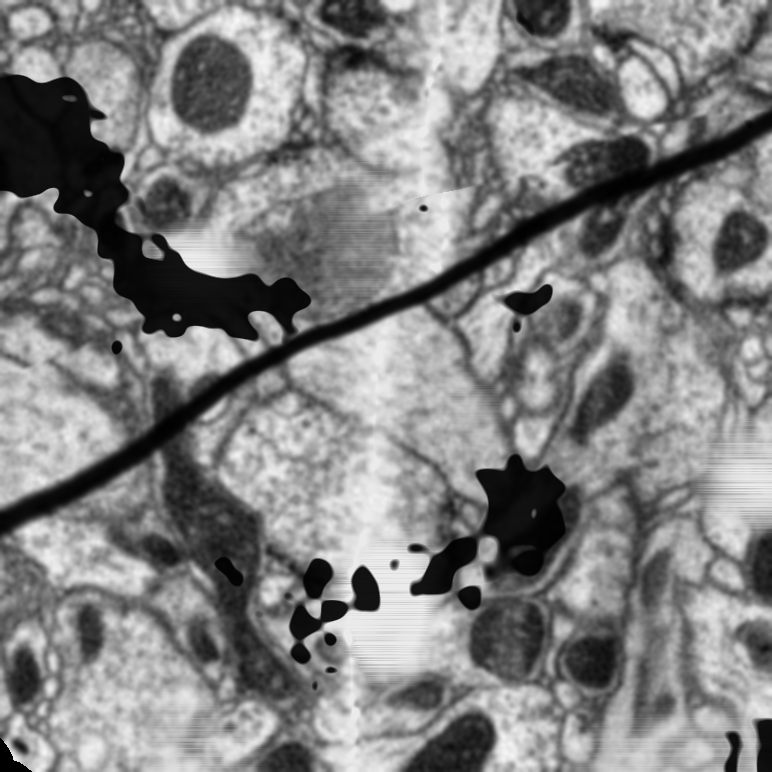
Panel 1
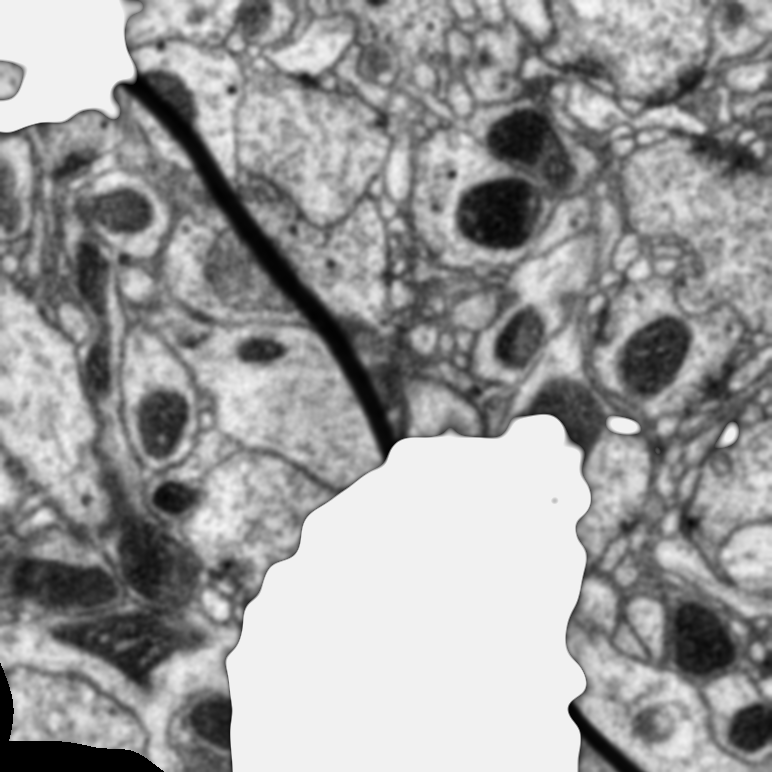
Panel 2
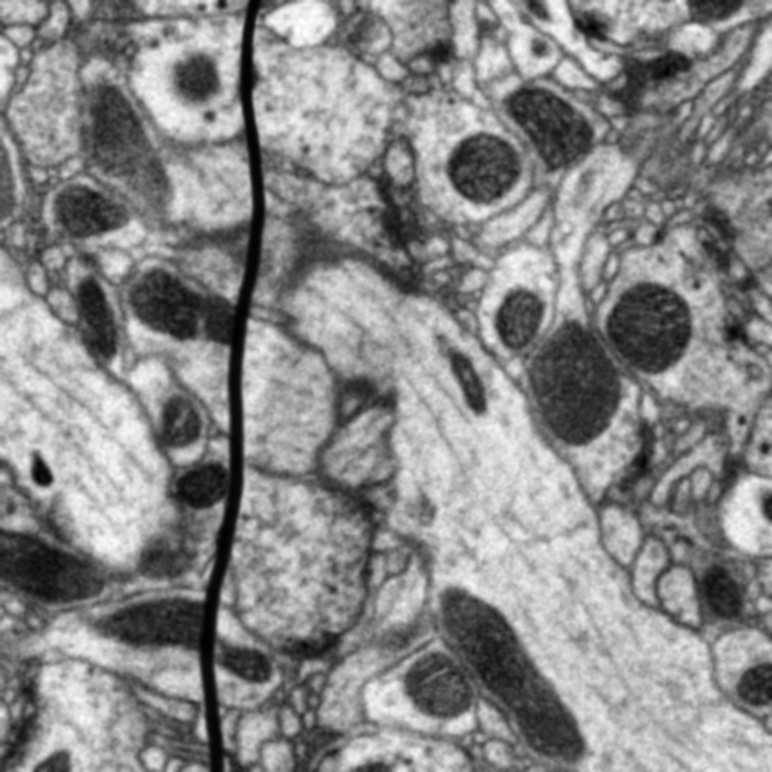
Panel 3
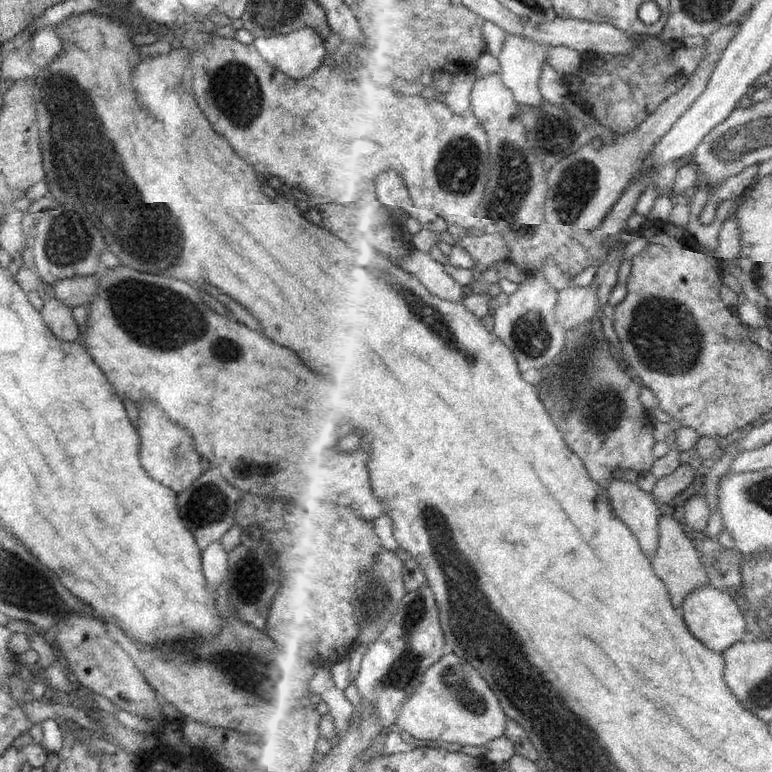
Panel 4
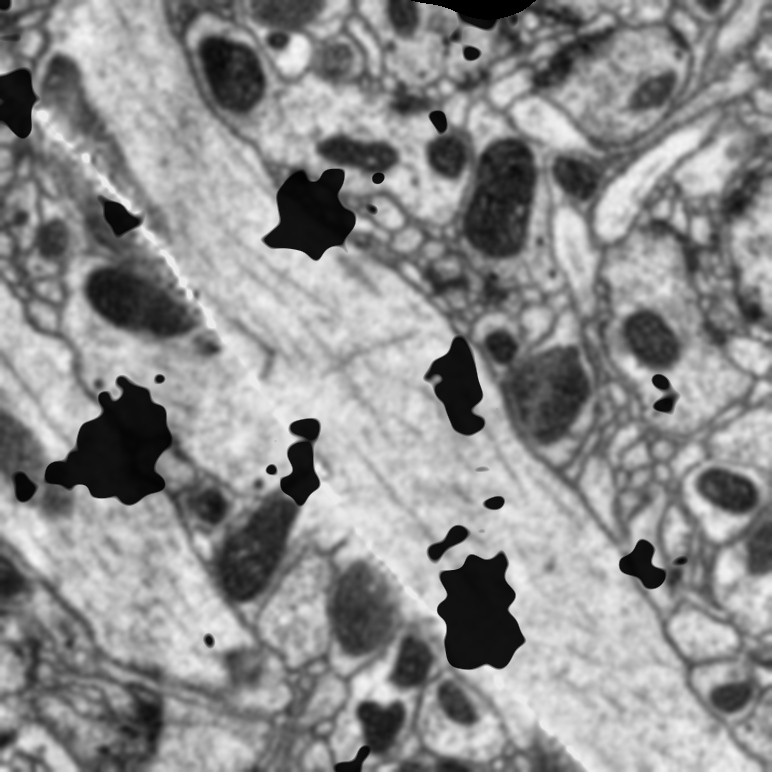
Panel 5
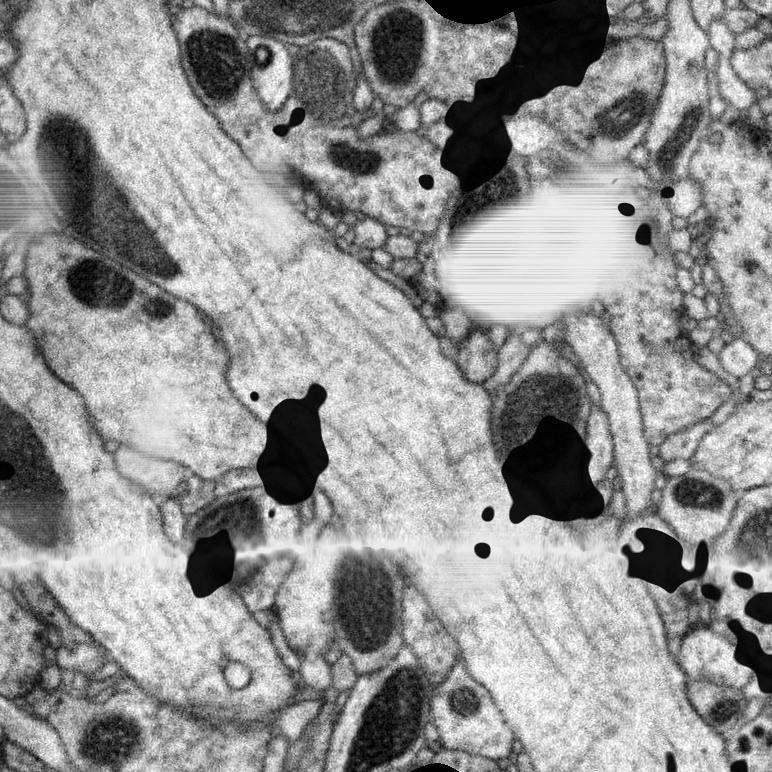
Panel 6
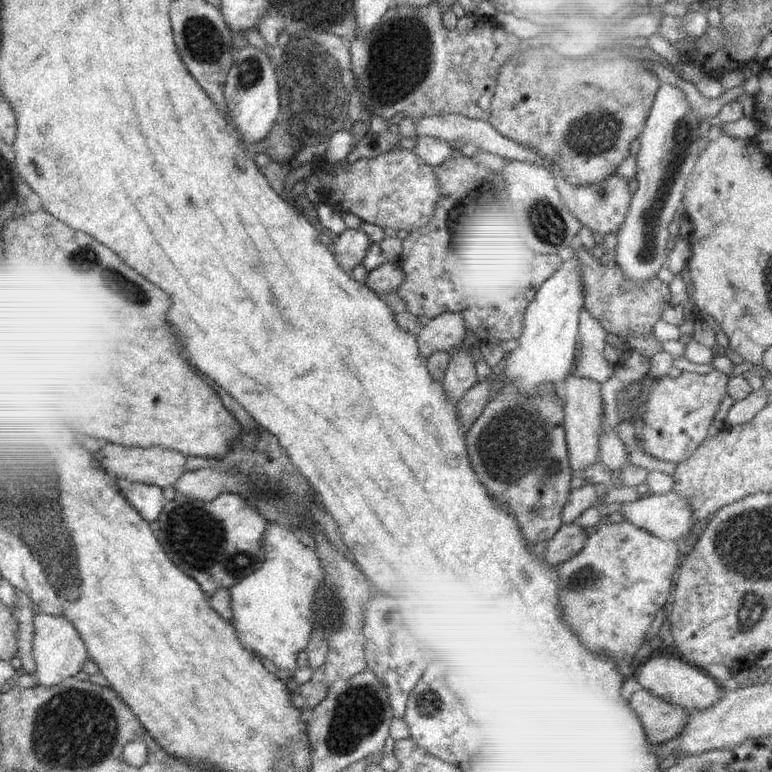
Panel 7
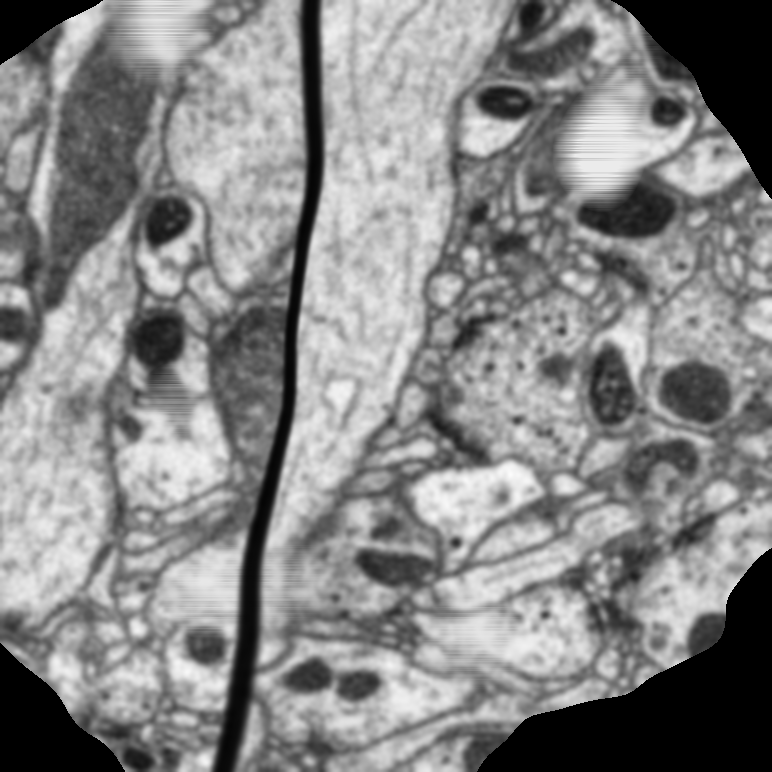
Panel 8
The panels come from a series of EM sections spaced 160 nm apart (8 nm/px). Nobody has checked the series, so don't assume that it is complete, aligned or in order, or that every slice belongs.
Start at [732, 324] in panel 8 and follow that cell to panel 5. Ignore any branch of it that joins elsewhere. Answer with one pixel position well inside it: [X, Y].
[617, 87]

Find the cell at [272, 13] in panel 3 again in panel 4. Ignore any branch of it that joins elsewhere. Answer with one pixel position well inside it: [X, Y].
[299, 53]

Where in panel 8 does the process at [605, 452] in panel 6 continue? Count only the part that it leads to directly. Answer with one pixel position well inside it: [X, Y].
[533, 528]

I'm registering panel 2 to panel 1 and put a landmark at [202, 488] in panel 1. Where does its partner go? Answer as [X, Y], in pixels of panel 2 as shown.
[156, 530]

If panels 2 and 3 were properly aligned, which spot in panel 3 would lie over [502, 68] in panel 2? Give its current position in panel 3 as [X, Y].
[505, 31]

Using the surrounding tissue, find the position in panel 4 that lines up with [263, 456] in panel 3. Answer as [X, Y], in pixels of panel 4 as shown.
[297, 480]

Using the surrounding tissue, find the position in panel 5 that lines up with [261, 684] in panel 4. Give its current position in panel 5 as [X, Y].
[254, 682]

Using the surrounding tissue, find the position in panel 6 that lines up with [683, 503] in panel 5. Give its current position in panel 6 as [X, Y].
[679, 509]

